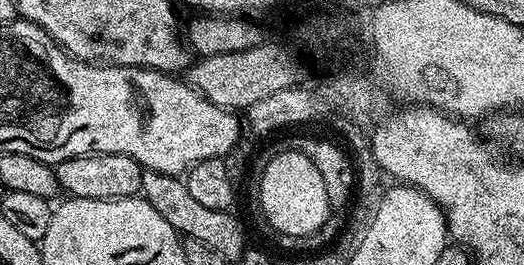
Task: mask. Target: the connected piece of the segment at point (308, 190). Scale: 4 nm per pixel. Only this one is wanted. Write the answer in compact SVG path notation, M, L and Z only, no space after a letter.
M298 152L275 154L265 162L259 203L267 222L280 235L312 236L331 213L323 177L319 170L315 170L315 162L311 162L311 158L303 158L303 154Z

